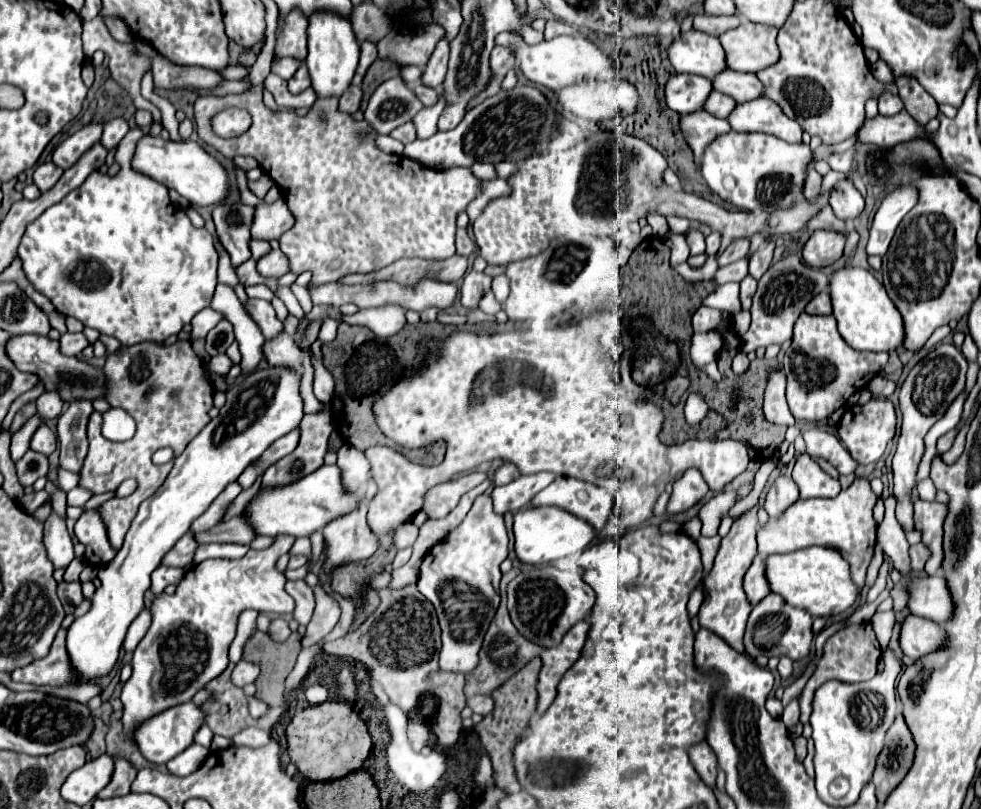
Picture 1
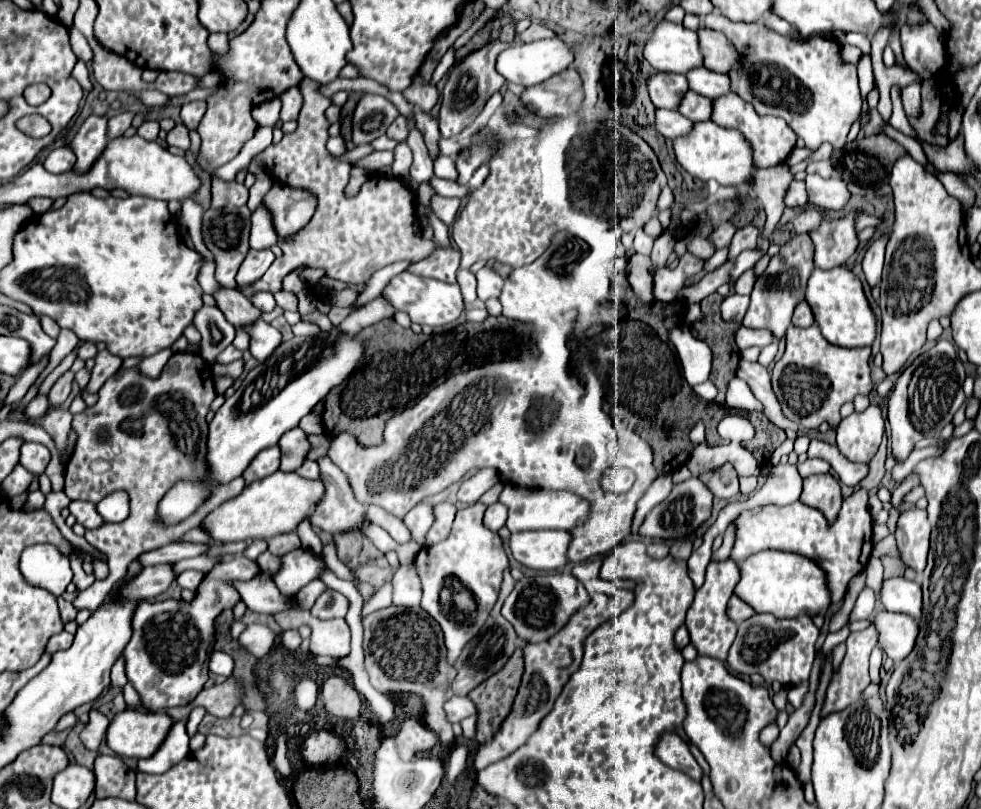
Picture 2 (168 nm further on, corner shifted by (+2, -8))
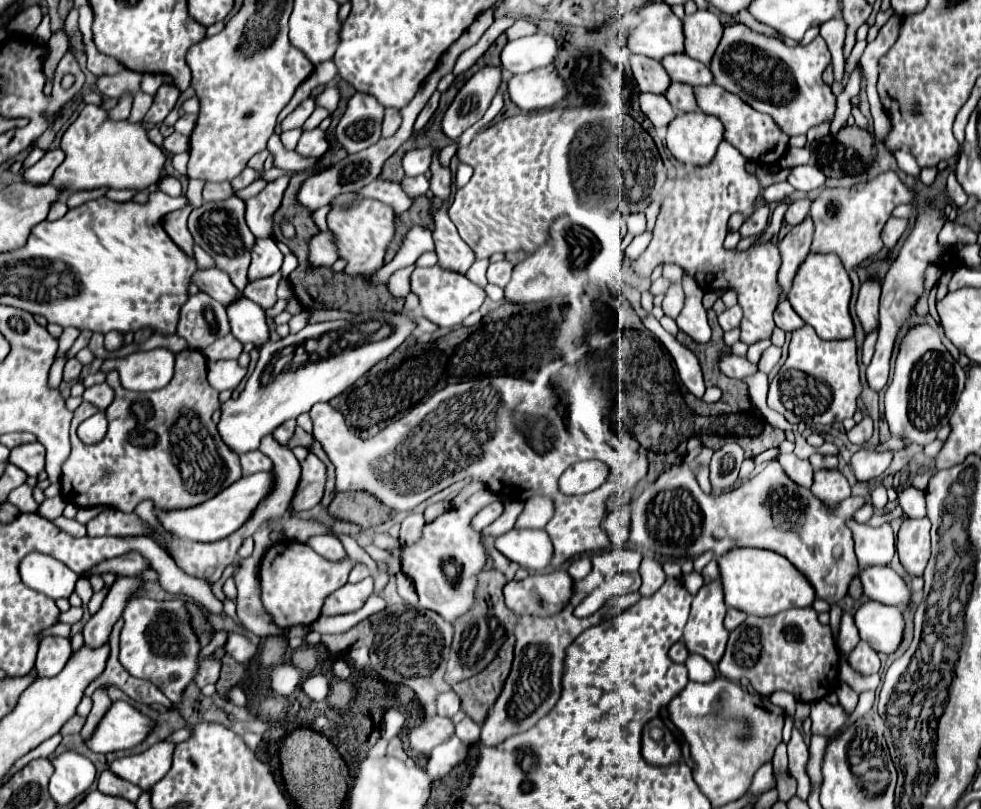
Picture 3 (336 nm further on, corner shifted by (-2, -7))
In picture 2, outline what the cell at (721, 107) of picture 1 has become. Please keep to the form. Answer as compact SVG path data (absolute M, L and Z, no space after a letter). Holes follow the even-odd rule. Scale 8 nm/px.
M685 92L677 112L681 112L685 118L699 122L699 120L709 120L711 118L711 100L707 100L705 96L699 96L697 92Z

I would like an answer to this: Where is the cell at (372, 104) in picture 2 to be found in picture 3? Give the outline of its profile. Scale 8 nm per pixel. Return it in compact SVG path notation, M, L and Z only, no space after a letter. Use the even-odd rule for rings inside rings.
M355 93L335 135L349 153L359 153L381 139L383 107L367 93Z

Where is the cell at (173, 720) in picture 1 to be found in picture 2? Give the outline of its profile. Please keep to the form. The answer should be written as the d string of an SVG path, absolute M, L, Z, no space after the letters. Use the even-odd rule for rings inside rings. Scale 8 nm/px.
M123 710L109 722L105 742L119 756L147 758L159 748L171 724L173 720L165 712Z

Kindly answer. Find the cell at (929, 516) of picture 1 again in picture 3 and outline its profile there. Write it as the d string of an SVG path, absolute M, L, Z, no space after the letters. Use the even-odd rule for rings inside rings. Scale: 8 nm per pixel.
M927 517L921 519L905 519L899 535L897 535L897 553L901 565L909 575L923 575L925 565L929 561L931 543L929 543L931 521Z

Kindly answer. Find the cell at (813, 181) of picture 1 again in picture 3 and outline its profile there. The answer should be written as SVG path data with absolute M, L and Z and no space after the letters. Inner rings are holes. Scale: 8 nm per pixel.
M783 181L783 183L775 183L775 185L769 185L769 187L763 189L763 197L765 197L765 201L769 201L769 203L785 201L785 199L789 199L793 193L795 193L795 189L793 189L787 181Z

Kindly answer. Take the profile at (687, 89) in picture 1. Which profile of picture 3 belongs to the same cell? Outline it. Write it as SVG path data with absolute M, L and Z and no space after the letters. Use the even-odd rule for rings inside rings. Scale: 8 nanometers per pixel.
M633 55L631 67L633 67L635 81L643 93L663 95L663 91L667 91L667 87L671 87L671 77L667 75L665 67L659 61L647 59L641 55Z

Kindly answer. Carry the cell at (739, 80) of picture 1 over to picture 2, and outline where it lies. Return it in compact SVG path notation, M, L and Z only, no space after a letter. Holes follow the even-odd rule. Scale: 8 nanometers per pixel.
M693 68L687 74L689 88L701 96L707 96L715 100L715 96L723 96L729 92L729 76L727 74L717 74L707 68Z

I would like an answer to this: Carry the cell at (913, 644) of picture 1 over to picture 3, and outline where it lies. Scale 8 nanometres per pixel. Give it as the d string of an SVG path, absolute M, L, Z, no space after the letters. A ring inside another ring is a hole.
M865 601L855 613L855 623L861 639L865 639L879 653L895 653L899 643L903 643L905 617L899 607Z

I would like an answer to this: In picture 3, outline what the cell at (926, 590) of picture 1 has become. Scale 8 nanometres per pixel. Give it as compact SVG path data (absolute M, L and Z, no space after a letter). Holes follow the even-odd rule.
M869 567L857 577L863 583L865 597L907 609L911 605L911 589L909 585L891 569L891 567Z

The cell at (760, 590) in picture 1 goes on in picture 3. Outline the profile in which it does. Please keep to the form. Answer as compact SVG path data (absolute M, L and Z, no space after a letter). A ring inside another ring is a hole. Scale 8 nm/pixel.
M729 609L729 611L727 611L727 617L725 617L725 627L727 627L729 631L733 631L733 629L739 627L745 619L747 619L747 613L745 613L745 611Z

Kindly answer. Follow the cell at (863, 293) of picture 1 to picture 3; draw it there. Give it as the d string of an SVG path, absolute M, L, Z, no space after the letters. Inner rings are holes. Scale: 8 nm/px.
M809 253L809 257L795 275L789 301L793 309L801 315L801 319L809 323L821 339L851 339L855 335L855 325L849 313L851 293L853 293L851 279L837 255Z

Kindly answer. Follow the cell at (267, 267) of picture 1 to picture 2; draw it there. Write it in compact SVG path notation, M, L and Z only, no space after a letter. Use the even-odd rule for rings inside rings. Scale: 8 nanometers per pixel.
M250 249L247 258L243 260L243 264L241 264L239 272L237 272L237 284L247 286L247 284L259 280L274 260L275 255L270 249Z

